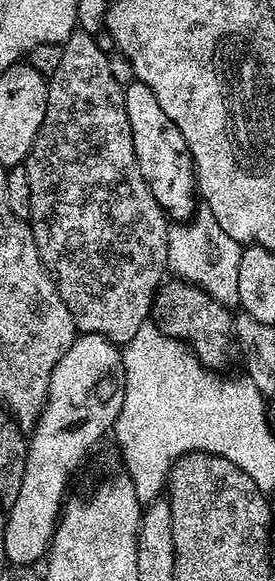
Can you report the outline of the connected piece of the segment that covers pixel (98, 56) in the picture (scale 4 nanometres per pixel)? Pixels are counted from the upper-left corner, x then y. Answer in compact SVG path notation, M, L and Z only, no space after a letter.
M76 30L71 33L61 46L63 52L55 69L49 72L47 81L47 105L45 106L45 118L41 122L41 130L37 130L37 138L29 150L25 161L25 167L29 174L29 194L31 195L31 233L35 239L35 245L39 256L43 260L43 267L51 273L65 306L69 306L69 314L73 314L73 322L80 333L92 332L101 334L106 340L112 340L114 344L124 346L133 338L141 324L149 320L151 306L155 303L155 294L164 283L163 274L168 271L166 260L167 234L169 229L169 217L163 211L162 206L153 198L145 178L141 174L141 166L137 166L137 154L133 150L133 130L129 130L129 114L125 114L124 85L119 84L103 48L87 32Z

